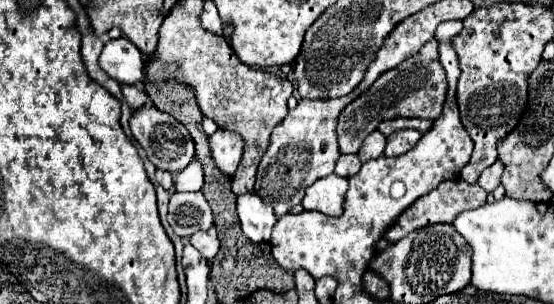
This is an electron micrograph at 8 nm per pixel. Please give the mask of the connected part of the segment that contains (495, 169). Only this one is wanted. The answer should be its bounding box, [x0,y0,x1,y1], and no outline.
[481,160,503,192]

